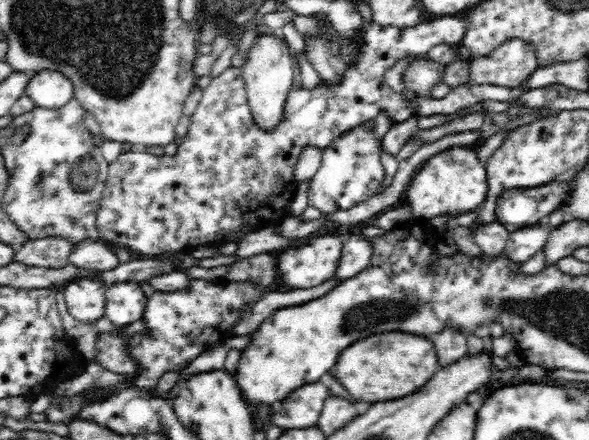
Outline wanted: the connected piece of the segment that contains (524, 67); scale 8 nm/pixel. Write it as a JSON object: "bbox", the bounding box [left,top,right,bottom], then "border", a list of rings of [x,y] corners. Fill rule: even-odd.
{"bbox":[468,37,539,88],"border":[[[506,37],[496,49],[492,49],[484,57],[472,57],[468,60],[470,66],[470,84],[497,85],[514,88],[528,79],[528,75],[539,66],[538,54],[533,43],[528,43],[519,37]]]}

